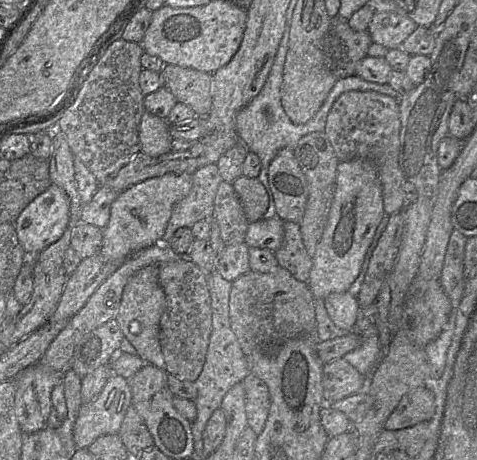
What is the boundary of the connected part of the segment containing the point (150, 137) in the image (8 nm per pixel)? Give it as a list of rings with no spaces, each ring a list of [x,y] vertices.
[[[146,111],[139,125],[141,152],[151,157],[172,151],[173,138],[170,134],[171,124],[163,118]]]

